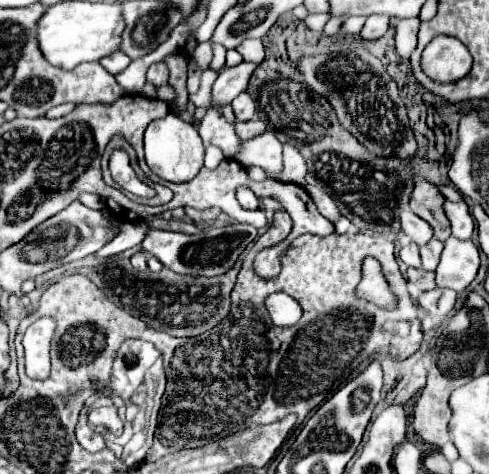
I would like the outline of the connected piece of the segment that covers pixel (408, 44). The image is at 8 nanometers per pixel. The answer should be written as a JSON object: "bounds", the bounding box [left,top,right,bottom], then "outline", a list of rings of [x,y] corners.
{"bounds":[395,17,419,57],"outline":[[[419,17],[413,19],[399,19],[395,31],[395,45],[401,57],[409,57],[417,45],[417,31],[419,31]]]}

